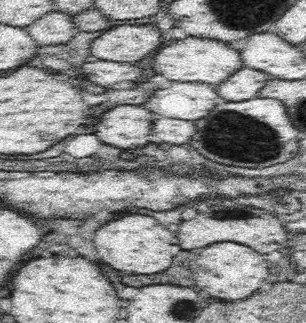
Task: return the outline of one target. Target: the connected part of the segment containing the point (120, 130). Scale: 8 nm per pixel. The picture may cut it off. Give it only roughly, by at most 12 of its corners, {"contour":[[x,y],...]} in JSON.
{"contour":[[143,104],[116,106],[96,125],[106,145],[150,142],[157,117]]}

